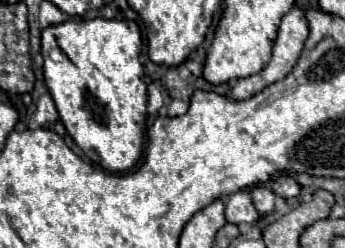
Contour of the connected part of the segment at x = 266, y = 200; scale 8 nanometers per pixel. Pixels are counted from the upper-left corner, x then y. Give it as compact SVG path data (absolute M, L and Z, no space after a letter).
M258 185L258 187L254 187L250 193L252 193L254 207L256 207L256 211L258 211L260 215L266 215L266 213L272 213L272 211L274 211L274 199L276 199L274 191L270 191L270 189L264 187L264 185Z

